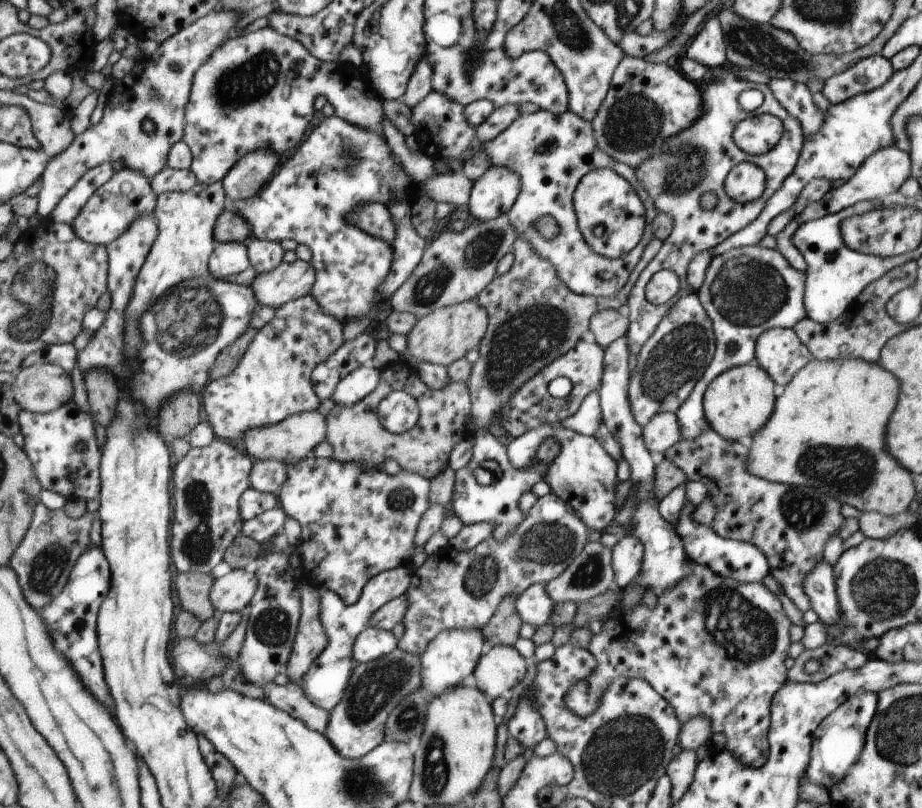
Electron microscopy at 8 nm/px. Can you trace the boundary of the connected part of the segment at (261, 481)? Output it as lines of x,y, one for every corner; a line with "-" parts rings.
255,460
255,466
251,470
251,487
264,493
279,496
283,484
287,482
287,463
280,460

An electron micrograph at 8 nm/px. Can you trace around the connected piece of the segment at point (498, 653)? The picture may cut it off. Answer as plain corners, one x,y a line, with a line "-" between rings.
511,646
485,647
470,677
470,683
491,698
499,698
525,676
523,657

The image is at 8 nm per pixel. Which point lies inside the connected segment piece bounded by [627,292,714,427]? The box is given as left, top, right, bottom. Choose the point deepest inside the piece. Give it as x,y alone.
676,355

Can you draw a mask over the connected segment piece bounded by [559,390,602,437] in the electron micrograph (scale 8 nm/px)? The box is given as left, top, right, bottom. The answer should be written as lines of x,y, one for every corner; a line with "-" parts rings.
596,390
587,394
575,414
559,421
567,430
578,431
579,434
595,437
599,428
600,406

